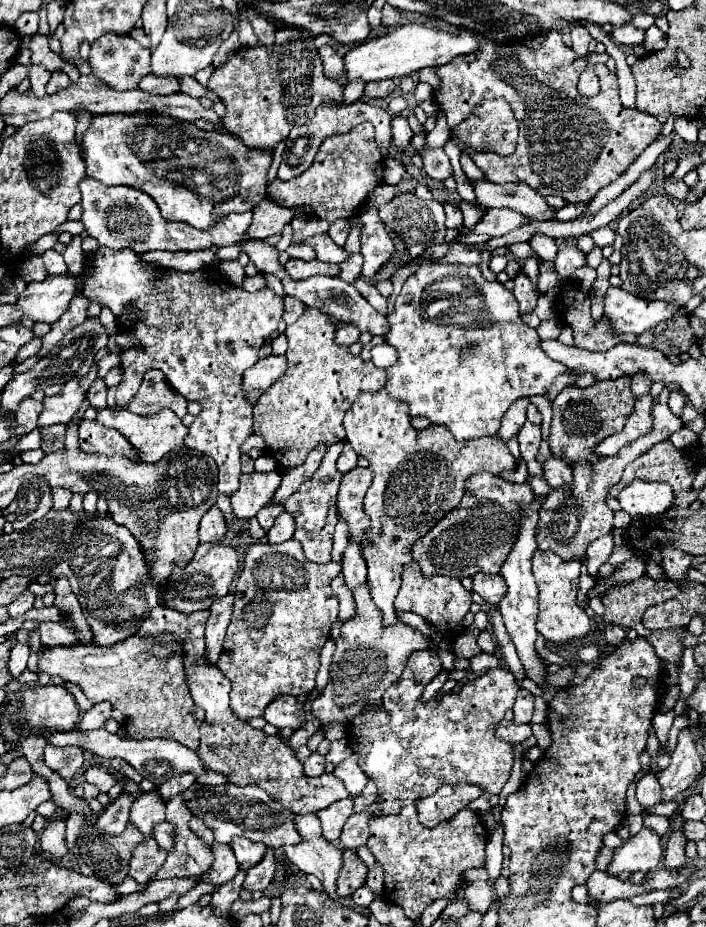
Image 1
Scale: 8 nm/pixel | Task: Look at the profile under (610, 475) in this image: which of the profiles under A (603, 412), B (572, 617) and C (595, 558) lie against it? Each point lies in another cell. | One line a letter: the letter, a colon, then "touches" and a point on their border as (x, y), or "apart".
A: touches (586, 461)
B: touches (559, 556)
C: touches (594, 540)

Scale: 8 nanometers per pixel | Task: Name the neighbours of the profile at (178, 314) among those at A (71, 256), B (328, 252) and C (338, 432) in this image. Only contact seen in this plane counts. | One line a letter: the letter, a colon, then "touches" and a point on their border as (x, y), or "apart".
A: touches (82, 266)
B: apart
C: touches (253, 419)

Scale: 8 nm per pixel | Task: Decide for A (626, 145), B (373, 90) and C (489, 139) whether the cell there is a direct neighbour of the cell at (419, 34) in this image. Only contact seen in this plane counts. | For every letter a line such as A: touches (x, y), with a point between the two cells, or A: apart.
A: touches (460, 54)
B: touches (382, 79)
C: apart

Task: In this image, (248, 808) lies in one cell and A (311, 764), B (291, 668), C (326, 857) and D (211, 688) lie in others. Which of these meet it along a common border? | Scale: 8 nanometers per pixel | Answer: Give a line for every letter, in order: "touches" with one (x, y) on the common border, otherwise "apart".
A: apart
B: apart
C: touches (298, 834)
D: touches (266, 792)

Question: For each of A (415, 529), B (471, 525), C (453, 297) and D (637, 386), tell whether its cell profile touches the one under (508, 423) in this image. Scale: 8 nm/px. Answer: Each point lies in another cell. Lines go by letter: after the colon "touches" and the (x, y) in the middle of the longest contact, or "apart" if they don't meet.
A: touches (501, 438)
B: apart
C: touches (508, 408)
D: apart

